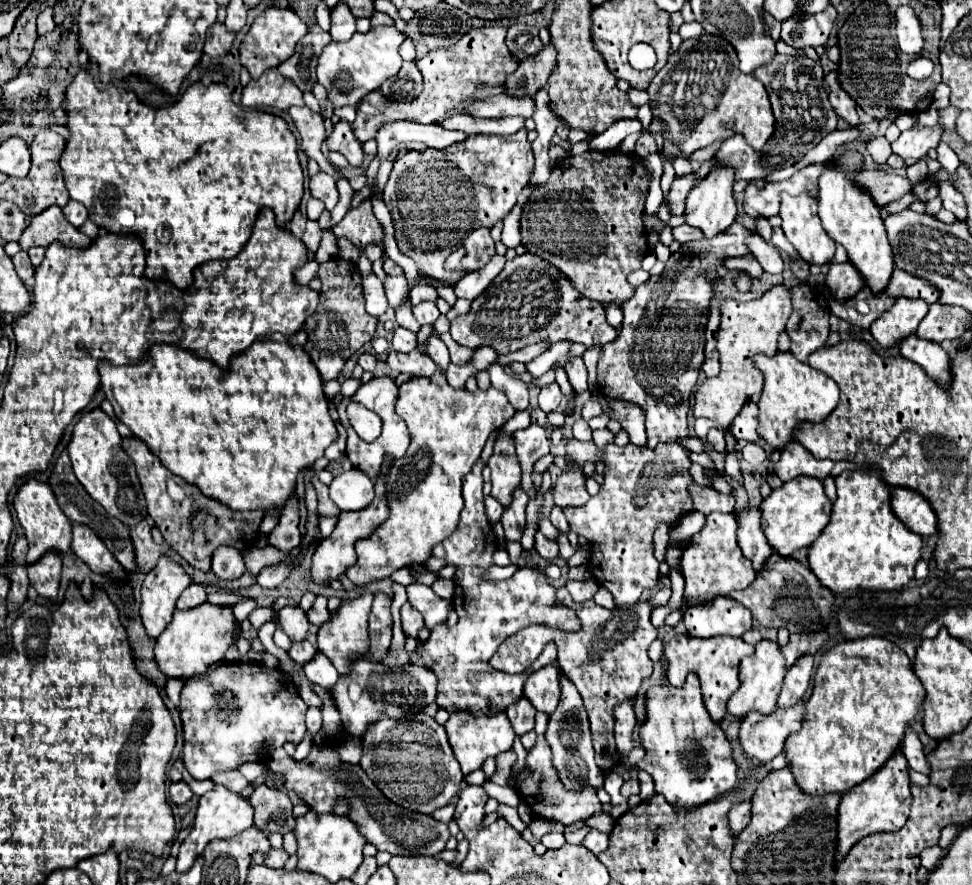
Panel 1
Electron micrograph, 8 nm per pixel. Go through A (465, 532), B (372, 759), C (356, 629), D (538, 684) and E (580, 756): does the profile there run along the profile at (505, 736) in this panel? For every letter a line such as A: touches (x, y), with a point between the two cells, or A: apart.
A: touches (477, 714)
B: touches (452, 750)
C: apart
D: apart
E: apart

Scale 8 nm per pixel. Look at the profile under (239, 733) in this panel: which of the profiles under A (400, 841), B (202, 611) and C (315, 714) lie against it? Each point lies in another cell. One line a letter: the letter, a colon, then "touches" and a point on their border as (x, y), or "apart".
A: touches (273, 751)
B: touches (196, 676)
C: touches (305, 719)

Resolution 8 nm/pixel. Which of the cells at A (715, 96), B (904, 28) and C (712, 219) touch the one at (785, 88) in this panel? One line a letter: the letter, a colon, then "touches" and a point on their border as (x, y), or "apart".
A: touches (748, 143)
B: apart
C: touches (703, 176)

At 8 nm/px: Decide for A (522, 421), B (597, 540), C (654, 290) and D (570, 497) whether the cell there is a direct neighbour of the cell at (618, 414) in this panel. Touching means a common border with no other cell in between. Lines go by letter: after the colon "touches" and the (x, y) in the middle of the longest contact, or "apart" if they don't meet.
A: apart
B: touches (637, 445)
C: touches (634, 403)
D: apart

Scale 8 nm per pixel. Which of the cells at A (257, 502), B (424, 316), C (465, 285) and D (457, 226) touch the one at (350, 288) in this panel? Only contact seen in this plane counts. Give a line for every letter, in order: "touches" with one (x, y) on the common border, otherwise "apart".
A: touches (313, 364)
B: apart
C: apart
D: apart

